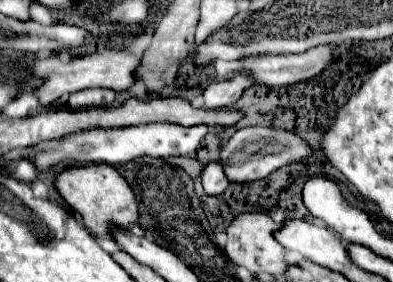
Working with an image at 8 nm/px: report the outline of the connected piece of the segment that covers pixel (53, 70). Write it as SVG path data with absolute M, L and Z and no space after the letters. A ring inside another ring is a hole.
M103 49L103 51L91 53L91 55L71 57L71 59L59 59L57 55L39 57L39 59L29 63L29 71L35 77L43 77L45 83L39 89L33 89L31 93L39 97L43 107L49 107L59 97L71 95L71 93L81 91L81 89L105 87L105 89L113 89L113 91L125 91L135 83L133 73L137 71L137 65L141 65L141 57L137 57L133 53L117 51L117 49Z

